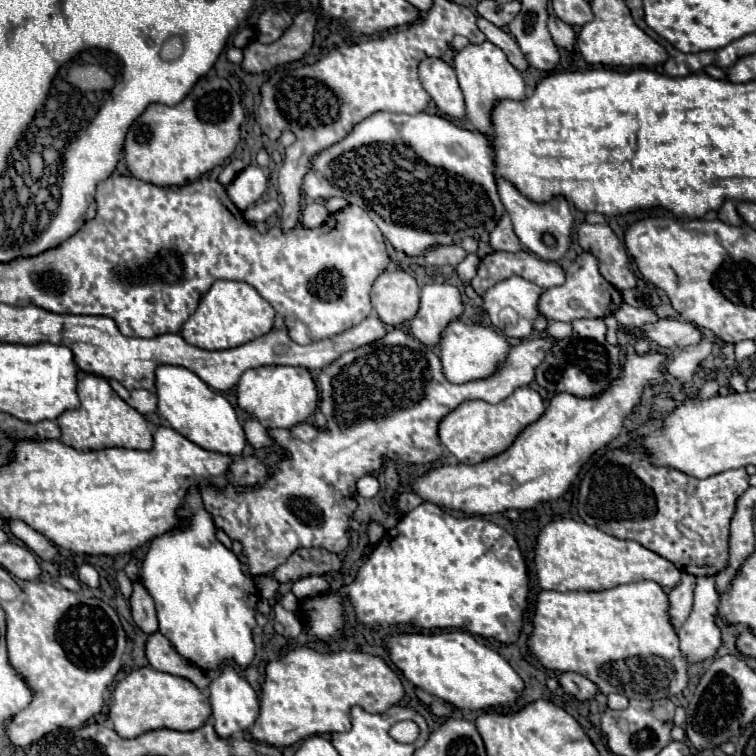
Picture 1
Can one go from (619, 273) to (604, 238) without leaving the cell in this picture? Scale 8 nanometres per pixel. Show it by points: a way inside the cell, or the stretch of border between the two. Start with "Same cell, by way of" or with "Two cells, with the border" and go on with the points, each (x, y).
Same cell, by way of (606, 258)

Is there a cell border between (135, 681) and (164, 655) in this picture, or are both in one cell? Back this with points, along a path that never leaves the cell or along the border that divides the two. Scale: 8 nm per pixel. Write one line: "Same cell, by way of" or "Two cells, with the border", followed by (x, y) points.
Two cells, with the border (149, 665), (160, 672), (167, 672), (174, 676), (186, 678), (186, 680), (190, 680), (201, 691), (206, 692)

